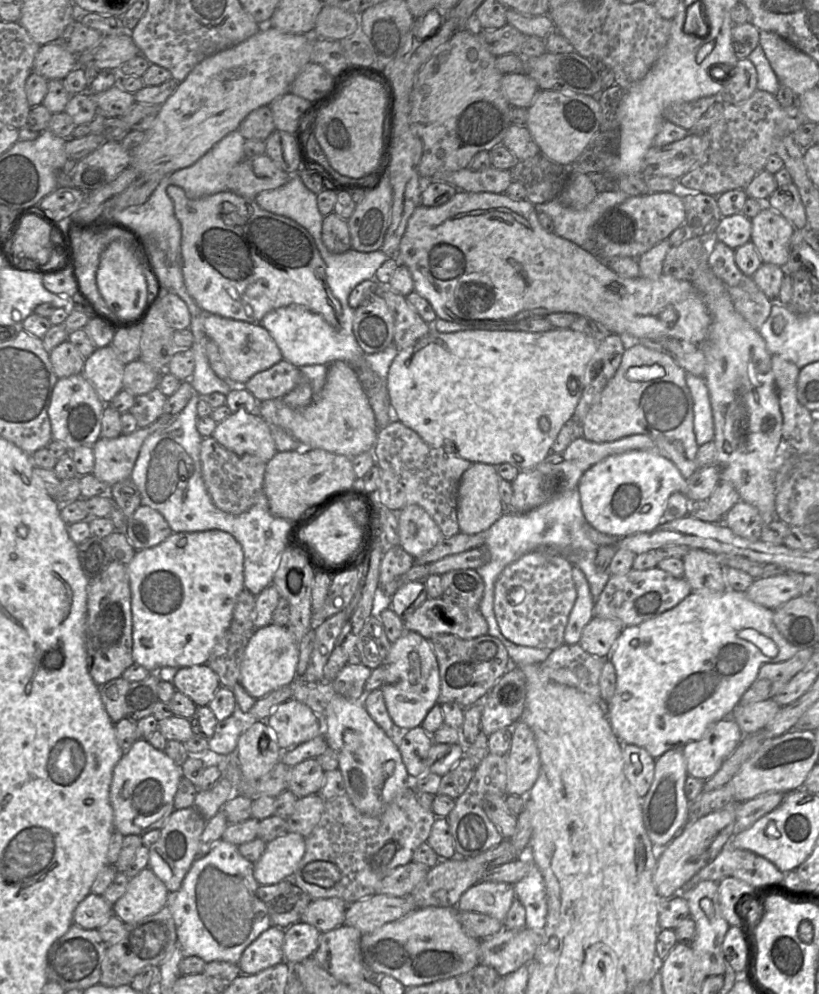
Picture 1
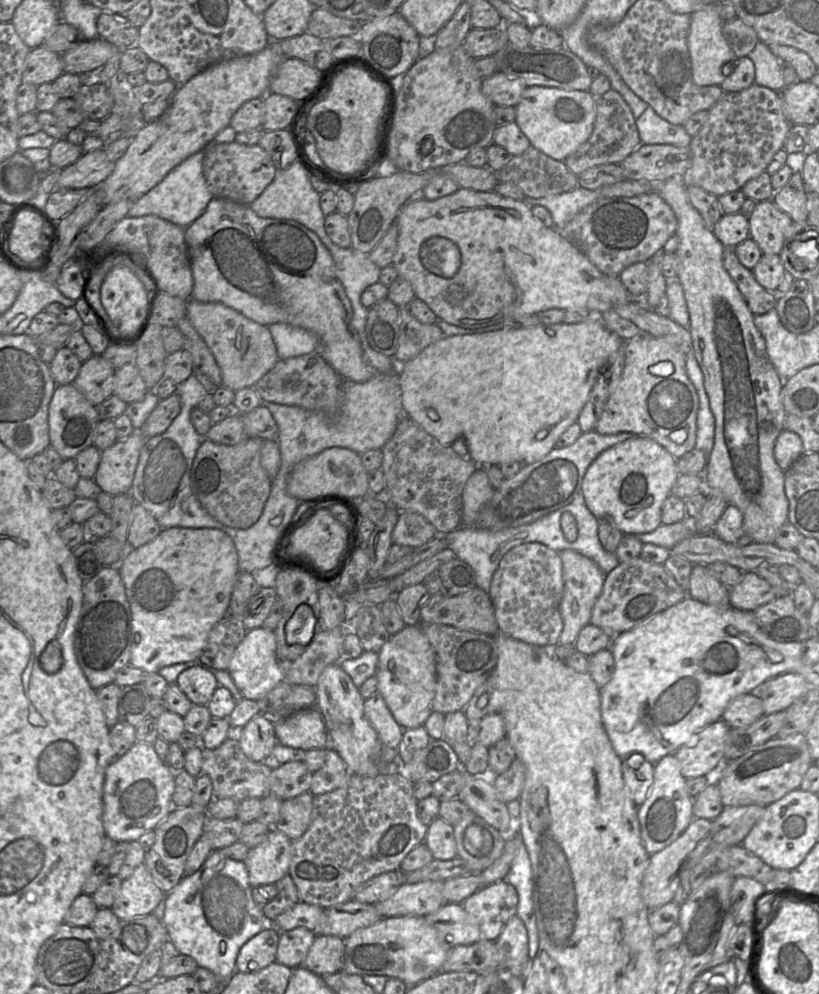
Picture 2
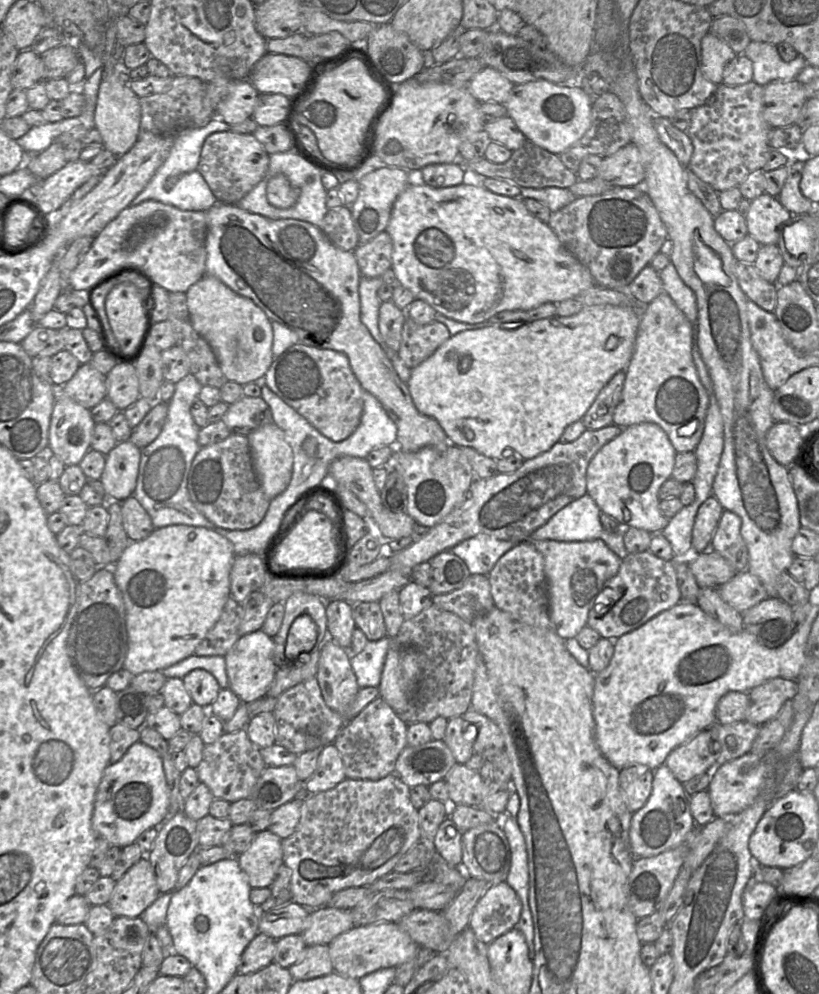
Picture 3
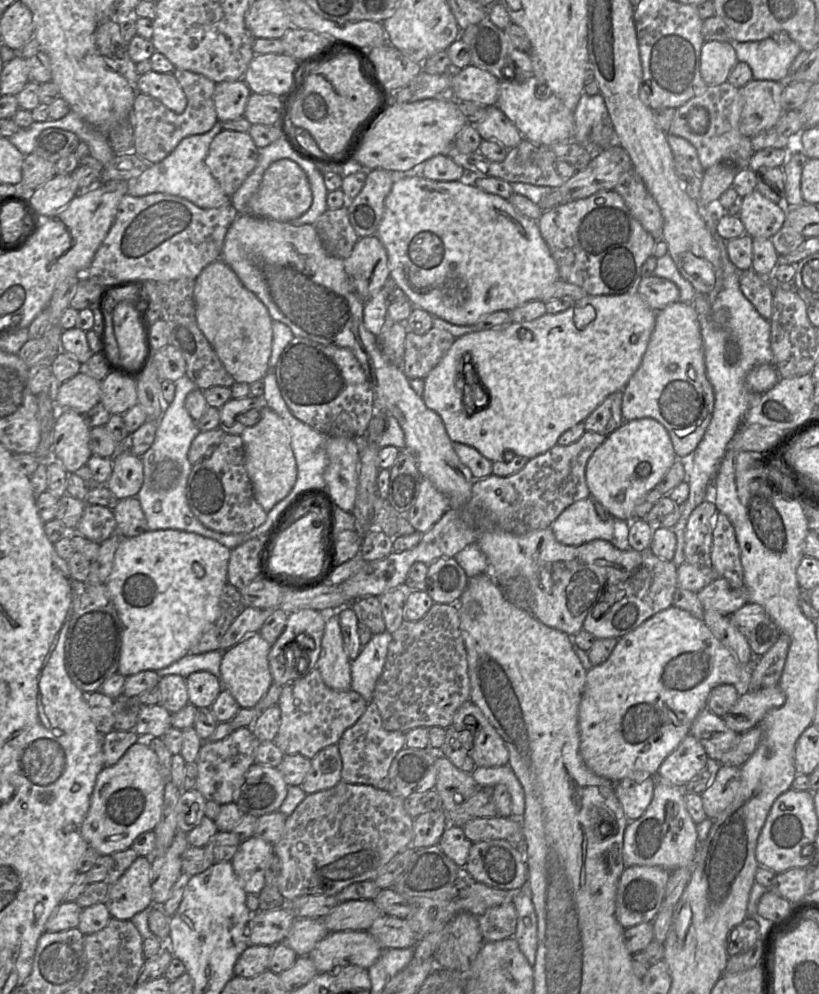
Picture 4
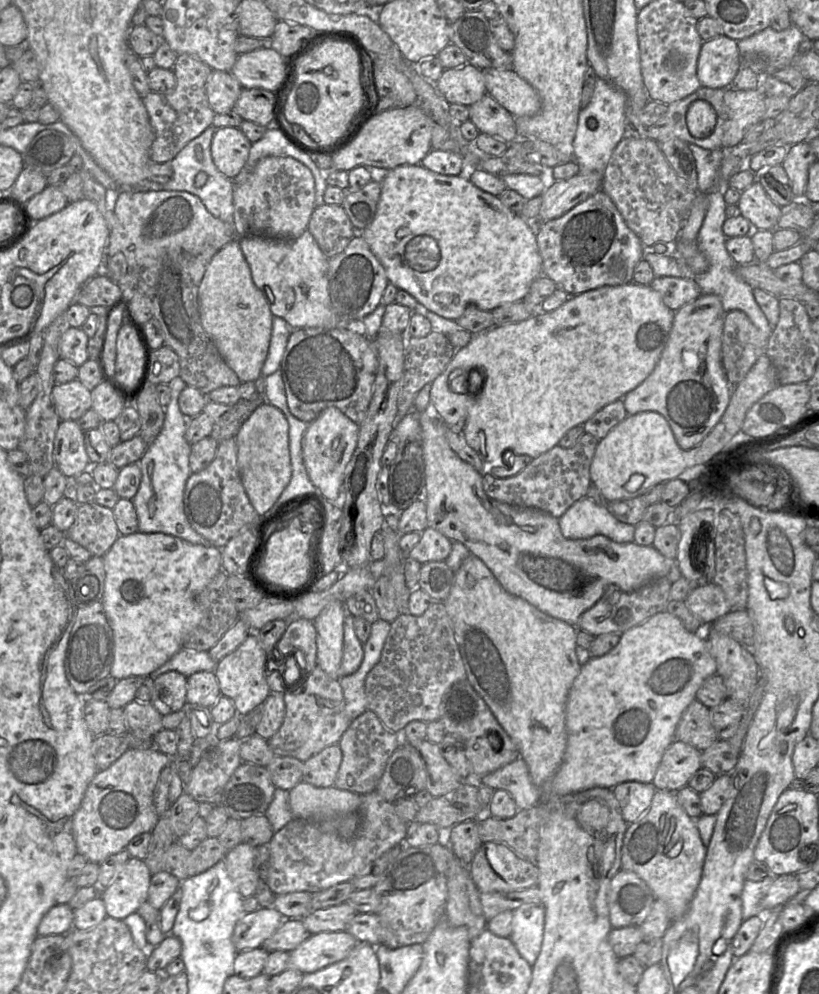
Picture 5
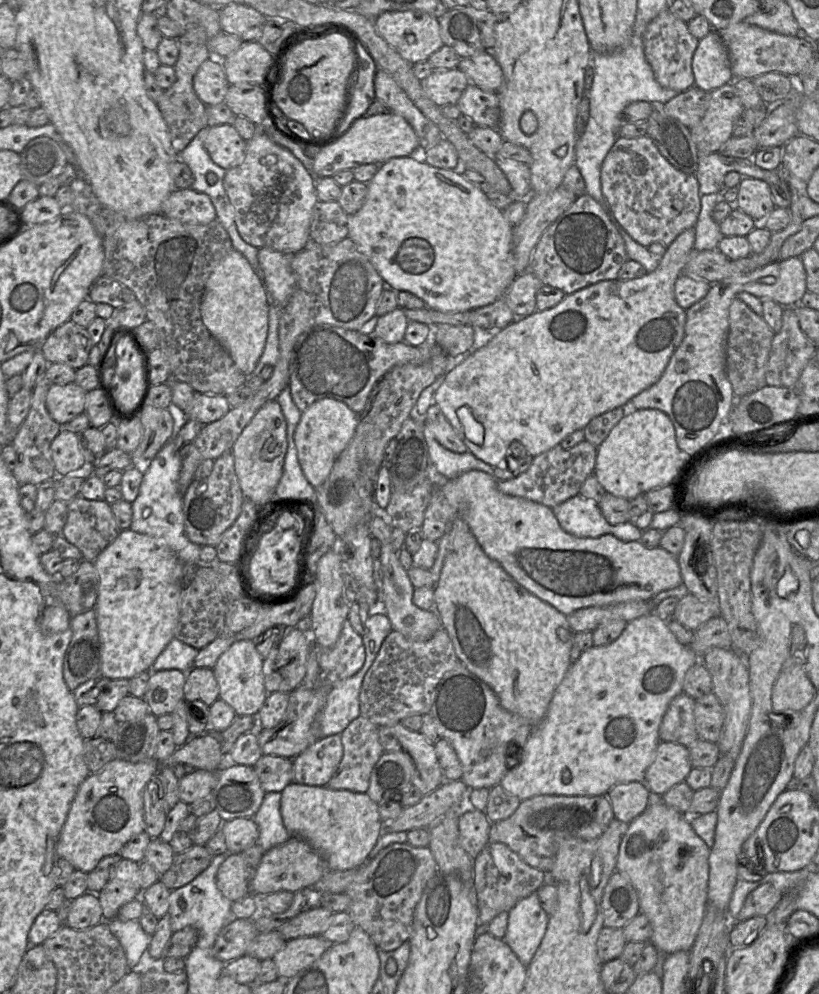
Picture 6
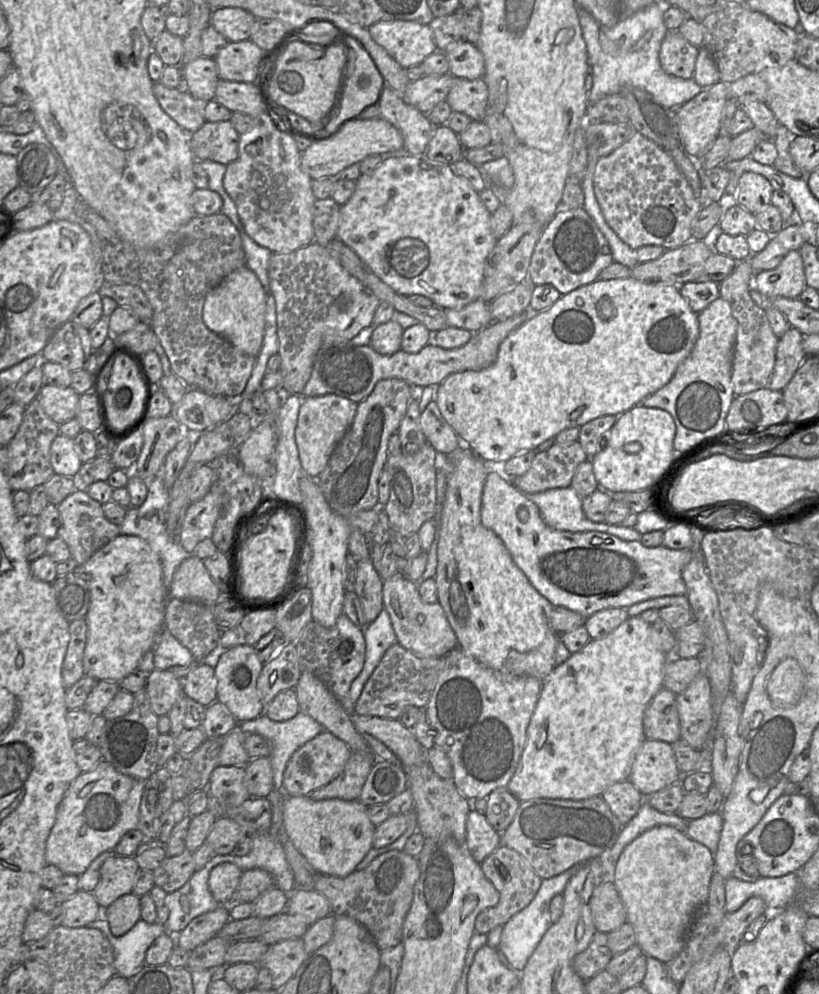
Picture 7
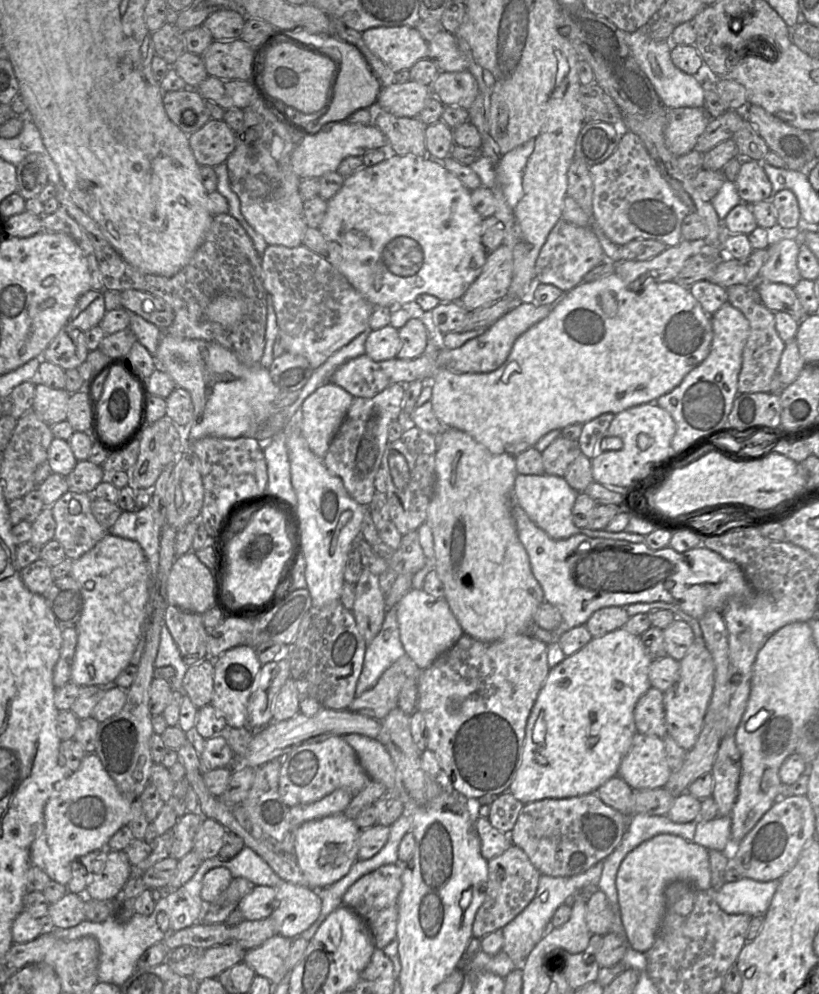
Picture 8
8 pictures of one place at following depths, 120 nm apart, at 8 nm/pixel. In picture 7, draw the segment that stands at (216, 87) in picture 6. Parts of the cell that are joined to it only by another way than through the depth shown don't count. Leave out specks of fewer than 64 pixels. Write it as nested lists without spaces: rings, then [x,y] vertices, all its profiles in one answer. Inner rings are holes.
[[[200,56],[180,67],[186,91],[199,100],[214,99],[217,83],[220,80],[214,58]]]

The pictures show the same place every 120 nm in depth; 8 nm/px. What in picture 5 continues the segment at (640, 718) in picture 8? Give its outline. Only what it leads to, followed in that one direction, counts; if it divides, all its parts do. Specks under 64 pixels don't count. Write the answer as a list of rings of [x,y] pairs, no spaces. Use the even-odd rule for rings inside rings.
[[[694,699],[683,711],[675,731],[675,740],[685,742],[699,751],[718,740],[712,725],[710,710]]]

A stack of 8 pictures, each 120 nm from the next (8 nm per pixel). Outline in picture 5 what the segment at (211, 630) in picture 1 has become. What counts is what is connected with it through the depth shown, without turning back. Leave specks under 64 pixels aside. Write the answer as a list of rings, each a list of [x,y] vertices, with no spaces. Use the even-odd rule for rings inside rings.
[[[165,533],[119,535],[103,556],[106,571],[102,603],[113,632],[114,657],[110,674],[117,680],[149,676],[181,648],[203,618],[196,596],[222,570],[221,548],[193,544]]]

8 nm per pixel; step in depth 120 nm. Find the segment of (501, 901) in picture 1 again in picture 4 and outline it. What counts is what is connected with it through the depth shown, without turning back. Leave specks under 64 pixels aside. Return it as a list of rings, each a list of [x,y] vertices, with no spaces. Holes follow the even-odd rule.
[[[513,903],[491,907],[477,918],[485,941],[499,941],[514,936],[517,913]]]

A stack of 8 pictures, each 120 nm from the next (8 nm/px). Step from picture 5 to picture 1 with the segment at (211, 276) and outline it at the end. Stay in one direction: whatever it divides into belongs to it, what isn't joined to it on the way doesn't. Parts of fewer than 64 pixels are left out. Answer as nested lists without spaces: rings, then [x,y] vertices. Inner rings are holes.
[[[203,313],[203,326],[207,336],[217,344],[227,367],[227,380],[233,386],[244,386],[252,376],[269,369],[283,359],[275,340],[260,323],[250,323],[216,314]]]

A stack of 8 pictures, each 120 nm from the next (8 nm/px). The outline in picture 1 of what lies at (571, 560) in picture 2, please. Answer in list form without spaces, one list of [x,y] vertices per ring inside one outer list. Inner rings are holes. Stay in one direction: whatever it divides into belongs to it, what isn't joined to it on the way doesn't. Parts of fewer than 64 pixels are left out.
[[[573,565],[572,578],[577,597],[564,631],[565,644],[579,643],[582,630],[594,616],[594,600],[584,573]]]

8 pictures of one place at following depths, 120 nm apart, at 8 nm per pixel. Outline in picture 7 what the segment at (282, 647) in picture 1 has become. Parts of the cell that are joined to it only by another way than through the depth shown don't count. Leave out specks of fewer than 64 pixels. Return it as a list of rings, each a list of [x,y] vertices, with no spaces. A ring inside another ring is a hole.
[[[238,645],[216,653],[217,701],[225,705],[239,723],[255,719],[265,711],[256,687],[263,665],[254,646]]]

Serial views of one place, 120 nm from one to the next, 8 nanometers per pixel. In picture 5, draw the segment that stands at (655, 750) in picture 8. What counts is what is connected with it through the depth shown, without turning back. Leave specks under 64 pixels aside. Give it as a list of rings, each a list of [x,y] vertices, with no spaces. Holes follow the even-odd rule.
[[[674,740],[664,752],[652,784],[656,790],[677,792],[687,786],[690,778],[701,767],[701,751]]]

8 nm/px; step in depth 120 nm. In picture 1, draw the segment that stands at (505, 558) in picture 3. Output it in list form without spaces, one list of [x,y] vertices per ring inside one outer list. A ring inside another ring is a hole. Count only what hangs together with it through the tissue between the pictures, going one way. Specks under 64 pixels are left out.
[[[532,550],[507,565],[494,584],[494,614],[502,634],[529,647],[556,649],[564,643],[564,631],[577,593],[571,564],[561,555]]]

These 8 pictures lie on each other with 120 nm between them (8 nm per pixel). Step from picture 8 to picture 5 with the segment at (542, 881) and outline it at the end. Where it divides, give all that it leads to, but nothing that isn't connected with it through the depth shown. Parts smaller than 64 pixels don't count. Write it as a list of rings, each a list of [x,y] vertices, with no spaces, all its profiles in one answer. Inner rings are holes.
[[[528,903],[512,912],[512,930],[509,937],[519,954],[532,967],[539,956],[543,941],[544,907]]]

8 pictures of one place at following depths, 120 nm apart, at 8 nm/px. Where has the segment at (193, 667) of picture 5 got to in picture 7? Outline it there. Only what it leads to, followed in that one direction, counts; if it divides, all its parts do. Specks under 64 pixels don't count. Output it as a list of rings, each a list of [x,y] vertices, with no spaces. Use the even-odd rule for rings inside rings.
[[[165,628],[160,632],[155,647],[143,655],[138,669],[148,675],[154,669],[169,670],[173,666],[188,667],[193,661],[191,652]]]

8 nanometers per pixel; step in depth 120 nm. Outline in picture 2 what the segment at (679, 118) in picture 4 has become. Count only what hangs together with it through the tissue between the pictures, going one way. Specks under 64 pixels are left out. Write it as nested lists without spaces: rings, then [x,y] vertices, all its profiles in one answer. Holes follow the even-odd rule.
[[[754,82],[741,91],[724,93],[709,109],[707,121],[691,140],[691,162],[682,175],[683,183],[686,187],[700,187],[716,197],[740,190],[747,181],[764,172],[776,152],[784,148],[791,126],[783,111],[780,92]]]

